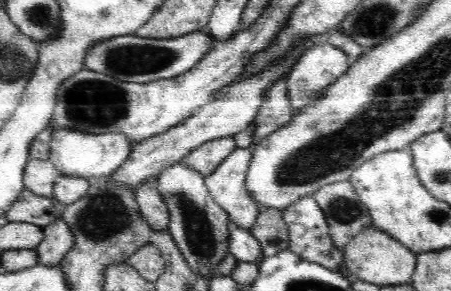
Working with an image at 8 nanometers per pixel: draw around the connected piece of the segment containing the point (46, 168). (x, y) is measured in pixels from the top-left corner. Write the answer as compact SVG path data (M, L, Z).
M30 158L23 170L25 189L47 198L53 198L53 188L59 175L59 171L48 158L45 160Z

